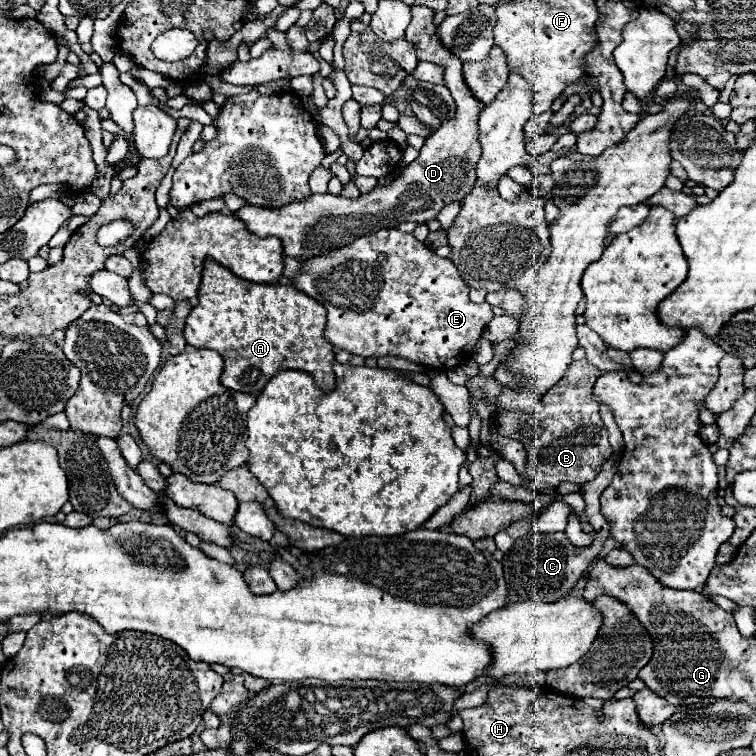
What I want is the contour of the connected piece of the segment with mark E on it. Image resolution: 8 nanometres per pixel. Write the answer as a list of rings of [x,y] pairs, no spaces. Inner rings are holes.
[[[380,229],[378,233],[364,235],[346,247],[302,261],[292,285],[326,307],[328,325],[324,337],[336,349],[362,357],[394,355],[434,369],[452,369],[470,359],[468,355],[472,355],[486,323],[492,319],[490,303],[470,301],[470,287],[458,275],[452,259],[438,257],[432,249],[414,239],[414,235],[398,229]],[[380,253],[386,255],[382,263],[376,261]]]

